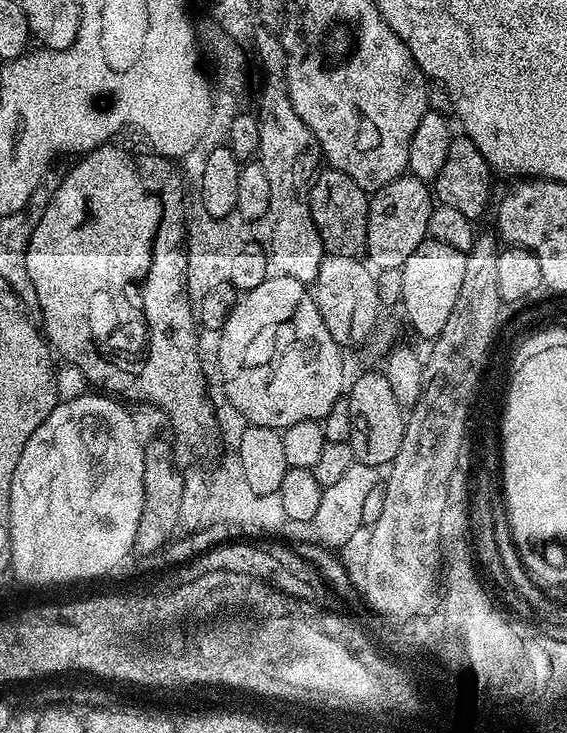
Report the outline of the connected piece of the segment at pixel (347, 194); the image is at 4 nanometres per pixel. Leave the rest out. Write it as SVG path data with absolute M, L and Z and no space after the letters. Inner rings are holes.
M325 167L313 179L312 193L308 196L308 201L314 226L322 238L322 246L327 255L360 258L367 253L369 199L369 193L360 188L354 178L342 174L337 168Z

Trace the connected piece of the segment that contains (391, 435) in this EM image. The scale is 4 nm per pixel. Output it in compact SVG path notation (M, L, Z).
M383 371L364 372L356 381L351 381L346 392L350 406L350 438L354 460L368 464L374 469L391 464L399 447L402 446L406 408L399 404Z

